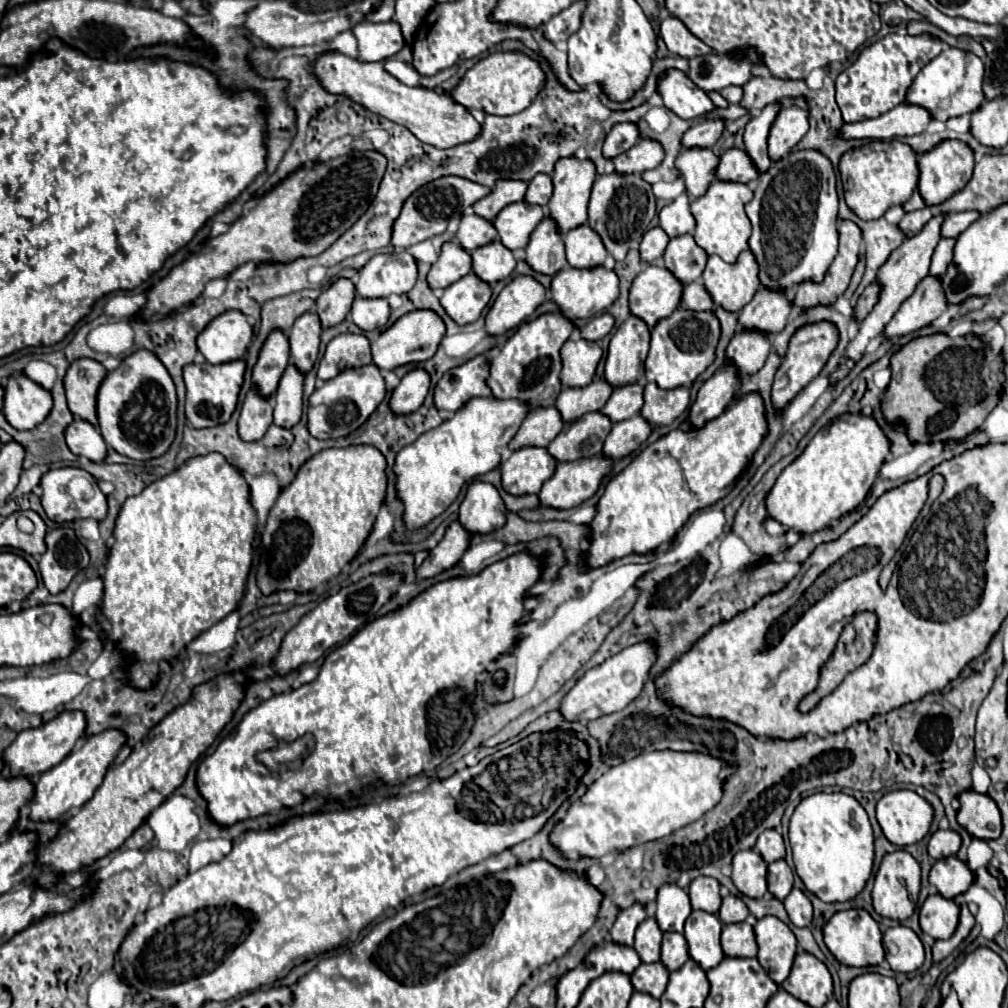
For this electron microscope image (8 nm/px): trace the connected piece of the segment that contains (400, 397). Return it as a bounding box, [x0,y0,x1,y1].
[392,368,430,414]

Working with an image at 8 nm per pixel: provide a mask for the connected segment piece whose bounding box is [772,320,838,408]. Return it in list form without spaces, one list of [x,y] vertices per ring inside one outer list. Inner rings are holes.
[[[820,320],[814,324],[804,324],[800,326],[788,344],[786,356],[776,372],[774,384],[772,384],[772,402],[776,408],[784,408],[814,376],[820,374],[820,370],[824,368],[828,356],[836,350],[838,346],[838,328],[834,322],[830,320]]]

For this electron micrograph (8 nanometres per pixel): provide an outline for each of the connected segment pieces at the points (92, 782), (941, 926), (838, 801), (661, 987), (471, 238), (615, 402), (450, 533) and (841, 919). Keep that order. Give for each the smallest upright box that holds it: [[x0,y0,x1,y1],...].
[[30,728,126,820],[920,892,960,938],[790,792,874,902],[630,962,668,998],[456,214,498,250],[602,382,644,422],[418,520,472,578],[824,910,886,966]]

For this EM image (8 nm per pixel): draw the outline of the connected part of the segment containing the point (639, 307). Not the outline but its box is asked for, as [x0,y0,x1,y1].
[630,264,684,328]

